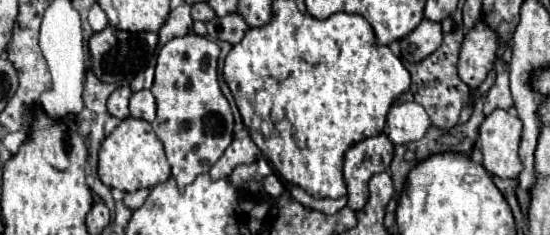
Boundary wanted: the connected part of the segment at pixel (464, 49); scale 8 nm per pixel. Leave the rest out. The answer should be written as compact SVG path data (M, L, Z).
M479 20L467 34L459 50L459 78L469 86L477 88L485 78L487 72L493 68L497 58L497 32L489 30L483 20Z

